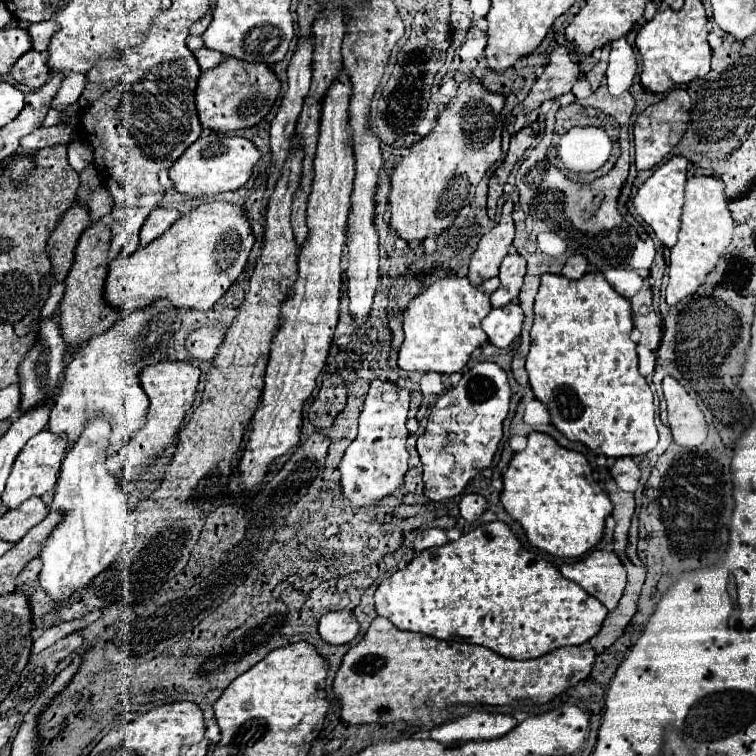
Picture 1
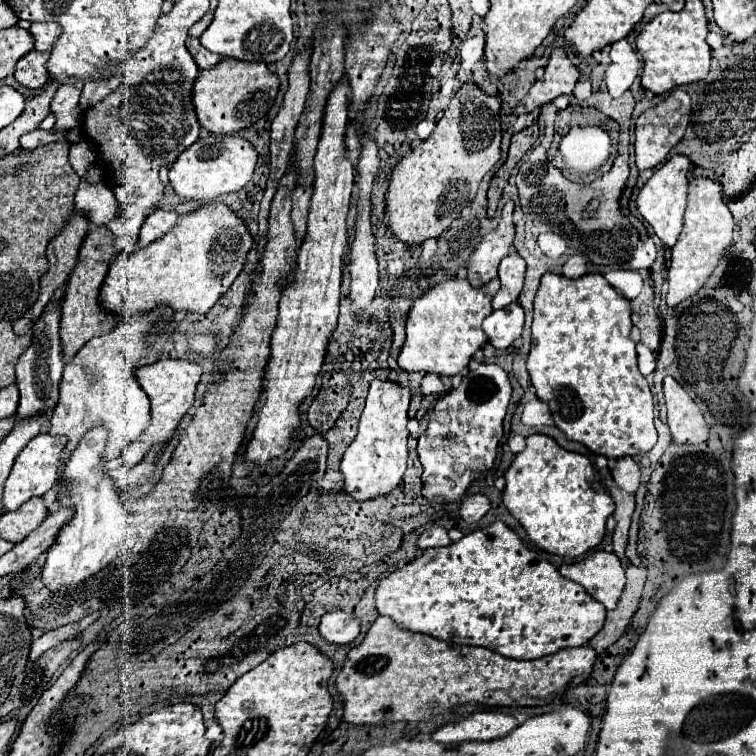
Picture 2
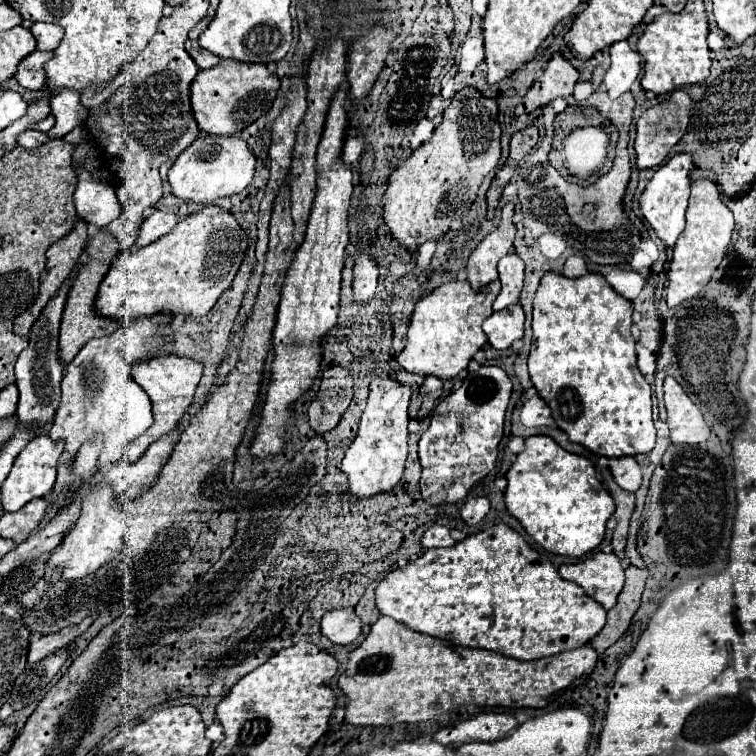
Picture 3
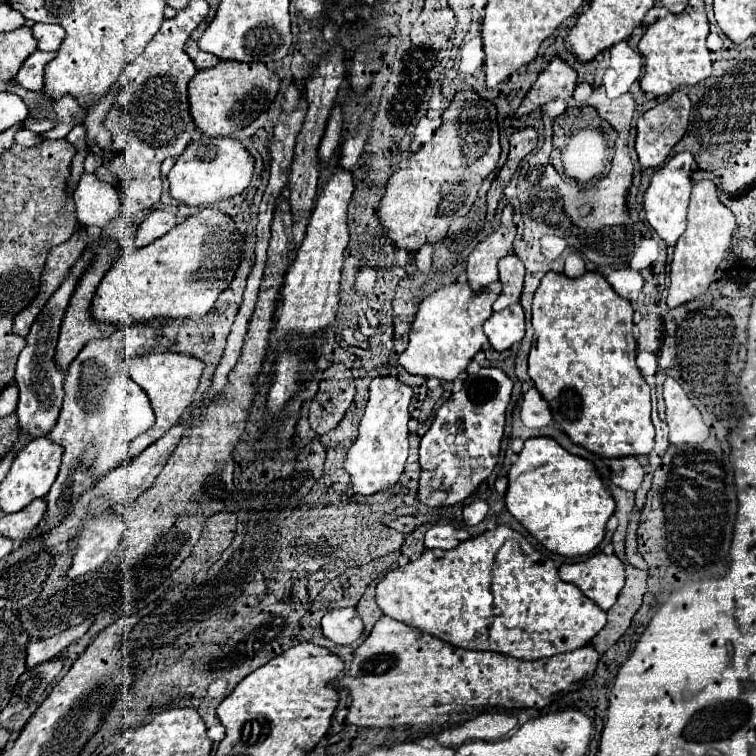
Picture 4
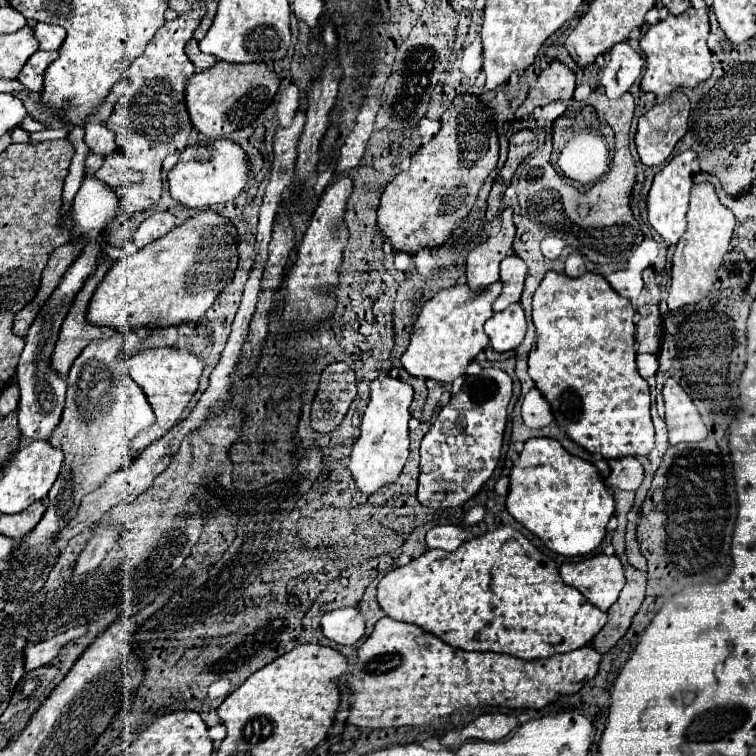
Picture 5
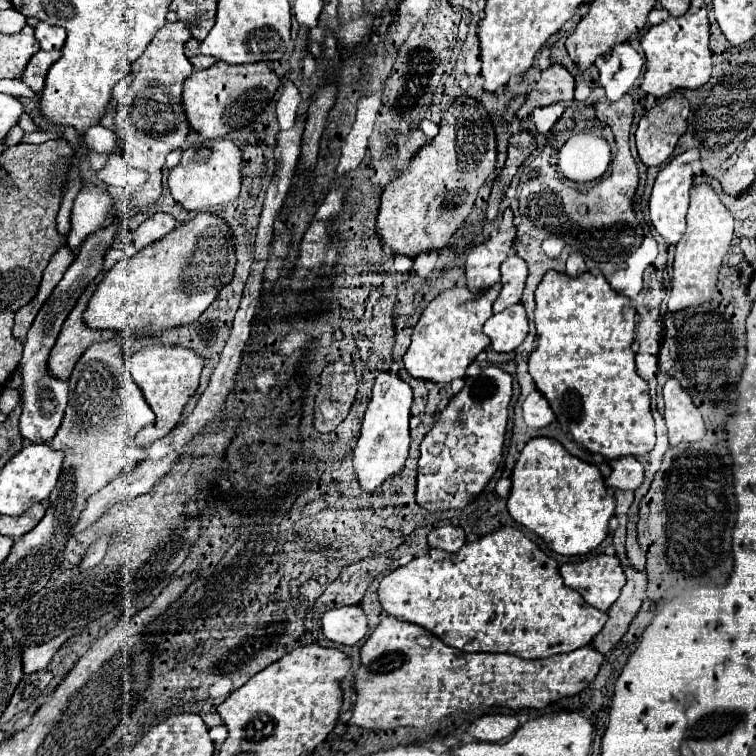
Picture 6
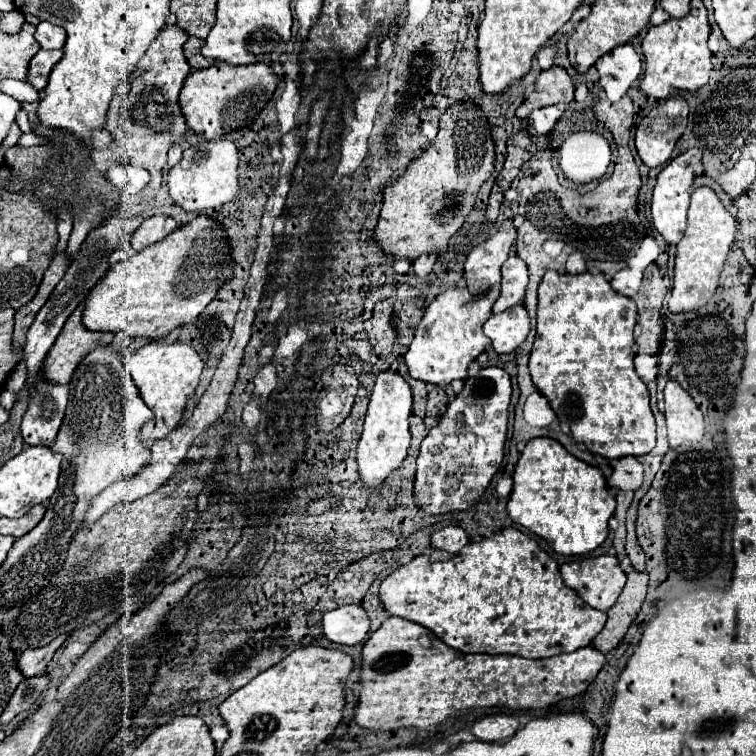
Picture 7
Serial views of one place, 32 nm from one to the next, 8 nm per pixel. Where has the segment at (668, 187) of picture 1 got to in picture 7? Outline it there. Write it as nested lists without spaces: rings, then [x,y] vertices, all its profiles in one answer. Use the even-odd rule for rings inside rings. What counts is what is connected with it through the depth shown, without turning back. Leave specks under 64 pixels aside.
[[[690,148],[688,152],[680,154],[672,162],[664,166],[664,170],[658,174],[658,182],[652,194],[652,218],[656,230],[664,236],[668,244],[678,244],[686,230],[686,212],[688,202],[692,194],[692,182],[694,182],[694,166],[702,160],[702,152],[698,148]]]

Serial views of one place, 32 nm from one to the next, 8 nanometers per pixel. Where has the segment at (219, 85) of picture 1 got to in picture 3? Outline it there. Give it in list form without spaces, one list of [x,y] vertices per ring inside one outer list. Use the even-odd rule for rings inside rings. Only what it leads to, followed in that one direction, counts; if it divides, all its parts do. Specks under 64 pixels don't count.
[[[220,60],[218,66],[200,70],[190,86],[190,102],[198,128],[210,136],[232,136],[266,114],[276,98],[280,80],[264,64]]]

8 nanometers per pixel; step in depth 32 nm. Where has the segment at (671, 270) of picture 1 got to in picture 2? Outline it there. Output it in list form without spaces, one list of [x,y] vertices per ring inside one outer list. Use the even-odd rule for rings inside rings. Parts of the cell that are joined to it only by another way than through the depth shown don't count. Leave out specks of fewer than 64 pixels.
[[[710,178],[690,180],[688,206],[684,214],[684,230],[672,248],[672,260],[668,268],[668,306],[678,306],[682,300],[694,296],[710,278],[718,262],[722,260],[726,248],[732,242],[734,220],[728,206],[722,200],[722,186]]]

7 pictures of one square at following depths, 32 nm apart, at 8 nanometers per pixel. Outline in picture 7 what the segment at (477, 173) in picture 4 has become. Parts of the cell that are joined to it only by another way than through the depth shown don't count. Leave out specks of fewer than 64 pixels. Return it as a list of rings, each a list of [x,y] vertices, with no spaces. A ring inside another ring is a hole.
[[[456,102],[440,118],[440,130],[436,140],[424,150],[420,158],[410,162],[404,176],[384,190],[384,204],[380,212],[378,226],[374,230],[376,244],[394,258],[404,258],[414,262],[420,254],[442,256],[446,252],[448,240],[460,230],[466,216],[470,214],[480,186],[494,172],[494,142],[490,138],[490,124],[484,112],[472,102]]]

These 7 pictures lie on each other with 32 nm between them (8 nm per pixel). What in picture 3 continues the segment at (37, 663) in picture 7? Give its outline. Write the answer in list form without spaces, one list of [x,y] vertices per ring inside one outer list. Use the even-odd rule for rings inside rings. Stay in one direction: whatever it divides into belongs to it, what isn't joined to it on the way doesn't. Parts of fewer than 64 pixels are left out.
[[[90,616],[86,618],[84,622],[76,624],[76,626],[68,626],[66,630],[60,630],[58,634],[52,634],[52,636],[42,636],[34,642],[30,642],[28,646],[28,664],[36,664],[40,660],[44,660],[46,656],[58,652],[60,648],[66,648],[68,644],[72,644],[80,634],[84,634],[88,630],[88,626],[94,622],[96,616]]]

